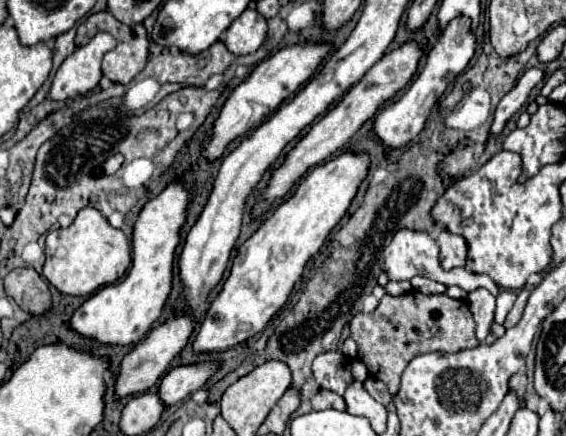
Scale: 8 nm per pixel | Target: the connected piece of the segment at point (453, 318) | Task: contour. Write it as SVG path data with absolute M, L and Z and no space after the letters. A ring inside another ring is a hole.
M409 291L401 297L385 295L373 313L357 313L349 325L351 337L359 347L359 359L373 377L379 377L389 387L391 395L399 391L401 373L413 357L431 351L455 353L479 345L479 339L475 337L475 321L467 303L451 299L445 293L423 295L419 291Z

